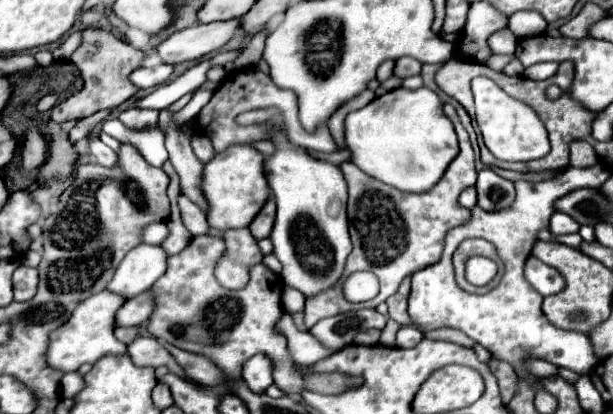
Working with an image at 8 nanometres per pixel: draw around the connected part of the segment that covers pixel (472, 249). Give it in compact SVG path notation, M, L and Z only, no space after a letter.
M464 240L456 252L454 252L454 270L456 270L456 282L462 286L462 290L466 292L472 292L472 294L484 294L488 292L492 286L497 286L502 277L502 272L498 271L495 278L486 284L486 286L472 286L470 282L466 282L464 278L464 262L470 258L470 256L476 256L476 254L488 254L488 242L486 240Z

